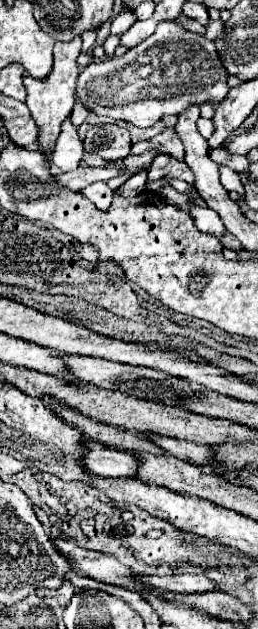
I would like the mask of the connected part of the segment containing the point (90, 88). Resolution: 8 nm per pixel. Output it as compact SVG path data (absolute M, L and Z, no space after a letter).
M166 22L124 56L86 66L78 76L76 100L96 116L110 116L136 128L150 128L164 114L180 116L190 106L210 102L216 108L228 94L226 80L228 72L212 40L184 30L176 22Z

